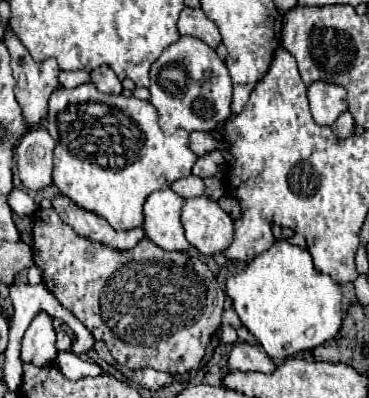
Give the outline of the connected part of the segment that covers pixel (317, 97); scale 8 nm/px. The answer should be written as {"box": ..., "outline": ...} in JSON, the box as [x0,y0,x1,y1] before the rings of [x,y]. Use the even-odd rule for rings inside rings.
{"box":[308,81,348,125],"outline":[[[316,81],[308,87],[312,117],[318,125],[332,125],[344,111],[348,111],[346,89],[334,83]]]}

